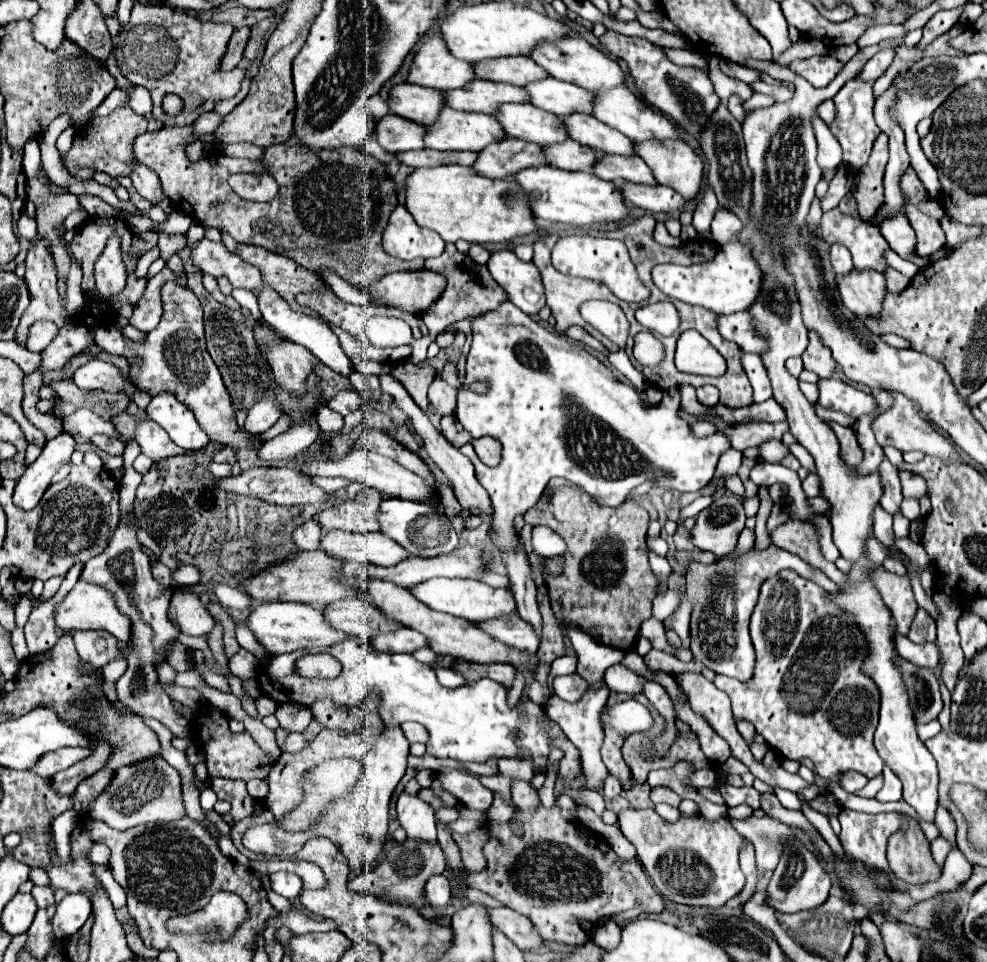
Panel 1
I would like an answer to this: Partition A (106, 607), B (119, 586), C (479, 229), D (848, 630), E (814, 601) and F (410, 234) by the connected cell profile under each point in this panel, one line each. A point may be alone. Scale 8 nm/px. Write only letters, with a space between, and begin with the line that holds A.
A
B
C
D E
F

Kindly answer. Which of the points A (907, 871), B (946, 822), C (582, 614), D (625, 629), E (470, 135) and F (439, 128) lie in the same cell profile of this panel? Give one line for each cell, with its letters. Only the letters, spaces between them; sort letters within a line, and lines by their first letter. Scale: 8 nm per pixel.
A
B
C D
E F

